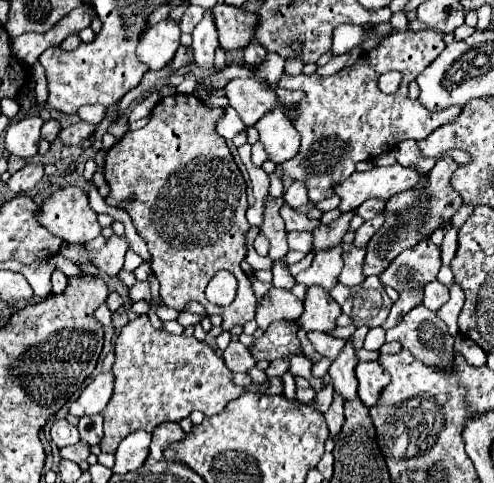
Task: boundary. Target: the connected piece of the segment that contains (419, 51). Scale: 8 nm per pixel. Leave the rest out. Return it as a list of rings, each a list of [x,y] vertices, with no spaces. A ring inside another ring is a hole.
[[[423,30],[423,32],[395,32],[389,38],[385,38],[381,42],[381,46],[377,46],[375,50],[363,52],[359,56],[359,60],[353,66],[343,68],[341,72],[333,74],[333,76],[283,76],[279,86],[289,88],[289,90],[303,90],[305,98],[299,102],[299,118],[295,122],[297,132],[301,134],[301,148],[299,154],[293,160],[287,160],[281,164],[283,174],[289,176],[291,180],[301,180],[307,184],[309,190],[309,200],[311,202],[319,202],[323,198],[329,198],[333,194],[333,186],[331,182],[343,182],[345,178],[349,178],[355,172],[355,164],[363,162],[363,160],[373,160],[379,154],[383,154],[385,150],[393,150],[399,142],[403,140],[423,140],[427,138],[433,130],[437,130],[439,126],[443,126],[445,122],[455,122],[457,114],[461,114],[461,106],[449,106],[449,110],[439,110],[439,112],[431,112],[425,106],[421,106],[419,100],[411,100],[409,98],[409,82],[415,80],[445,48],[443,42],[443,34],[437,34],[435,30]],[[389,70],[399,70],[403,74],[401,78],[401,86],[395,94],[383,94],[377,88],[377,80],[383,72]]]

